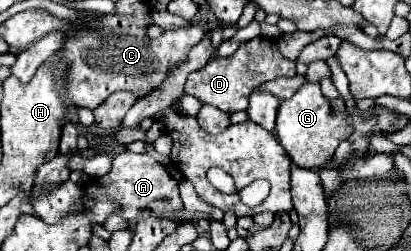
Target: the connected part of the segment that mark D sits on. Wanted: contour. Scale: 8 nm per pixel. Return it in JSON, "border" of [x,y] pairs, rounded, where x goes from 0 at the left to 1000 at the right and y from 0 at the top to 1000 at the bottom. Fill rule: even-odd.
{"border":[[[623,147],[579,187],[579,203],[550,235],[526,227],[506,259],[496,259],[487,283],[472,283],[457,299],[448,363],[487,394],[491,410],[521,418],[535,442],[569,450],[569,442],[599,442],[603,386],[613,347],[628,347],[642,323],[662,323],[676,307],[715,307],[720,299],[720,251],[696,235],[681,195],[672,187],[667,155]]]}

